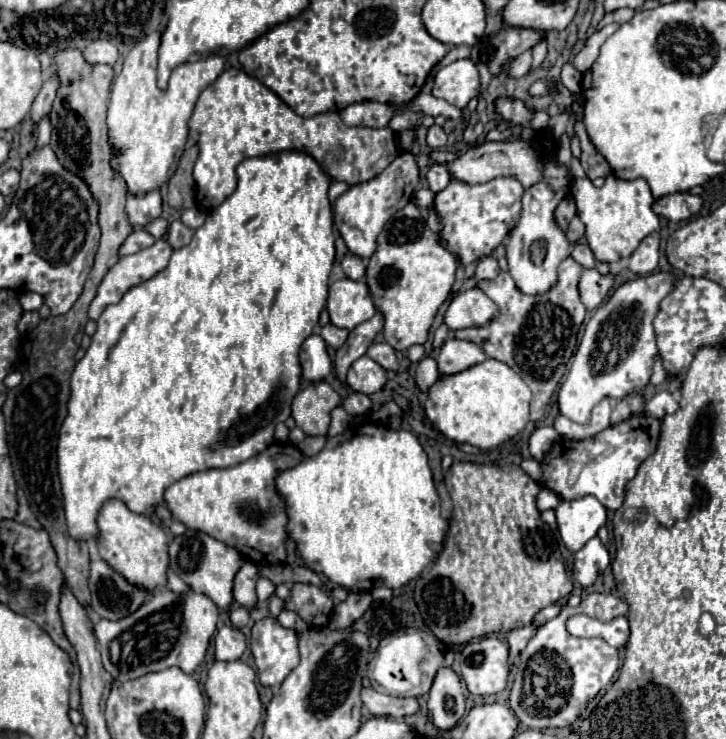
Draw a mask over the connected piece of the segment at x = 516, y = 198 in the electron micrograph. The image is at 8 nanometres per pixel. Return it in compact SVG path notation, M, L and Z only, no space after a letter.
M500 176L486 184L458 184L450 182L448 190L442 190L434 198L436 212L442 218L444 230L442 236L454 256L460 258L462 264L472 264L482 256L490 256L492 250L502 244L506 234L512 230L520 216L520 200L522 200L522 184L516 176Z

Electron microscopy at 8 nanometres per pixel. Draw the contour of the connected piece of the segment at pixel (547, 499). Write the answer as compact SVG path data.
M542 488L536 502L538 502L538 510L544 512L544 510L554 510L558 506L560 498L556 498L556 494L552 494L552 490L544 490Z

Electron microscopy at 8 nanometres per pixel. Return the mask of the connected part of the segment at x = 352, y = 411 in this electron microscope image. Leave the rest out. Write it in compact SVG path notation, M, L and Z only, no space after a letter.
M352 392L348 394L348 398L342 400L342 408L350 414L350 416L360 416L360 414L366 414L370 410L372 402L366 394L360 394L360 392Z

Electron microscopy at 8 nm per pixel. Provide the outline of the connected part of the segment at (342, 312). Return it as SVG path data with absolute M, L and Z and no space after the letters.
M348 278L332 282L328 314L334 326L346 330L354 330L360 322L370 320L376 314L376 308L372 306L368 286Z

